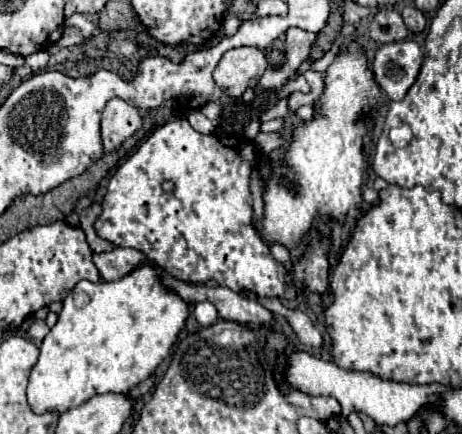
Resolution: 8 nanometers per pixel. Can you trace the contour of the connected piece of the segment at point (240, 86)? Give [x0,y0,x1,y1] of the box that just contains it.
[216,47,266,97]

